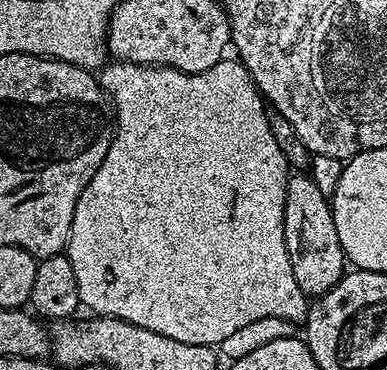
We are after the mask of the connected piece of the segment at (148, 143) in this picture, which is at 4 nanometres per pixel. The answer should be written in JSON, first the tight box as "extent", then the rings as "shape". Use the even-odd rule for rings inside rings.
{"extent":[66,59,310,347],"shape":[[[225,59],[201,73],[183,73],[177,69],[167,69],[165,65],[139,65],[118,60],[113,60],[111,64],[98,73],[101,90],[110,98],[110,105],[112,101],[113,107],[116,108],[110,151],[106,151],[102,167],[94,171],[94,179],[86,183],[74,207],[74,219],[66,246],[70,267],[74,267],[74,279],[78,279],[81,306],[85,310],[93,309],[90,311],[101,317],[124,320],[181,343],[213,347],[220,347],[223,341],[230,340],[247,325],[256,325],[259,321],[289,321],[296,327],[303,326],[308,320],[310,301],[294,279],[284,234],[286,187],[290,168],[283,158],[281,148],[274,140],[273,132],[270,131],[266,102],[252,82],[252,76],[246,66],[241,65],[239,60]]]}

